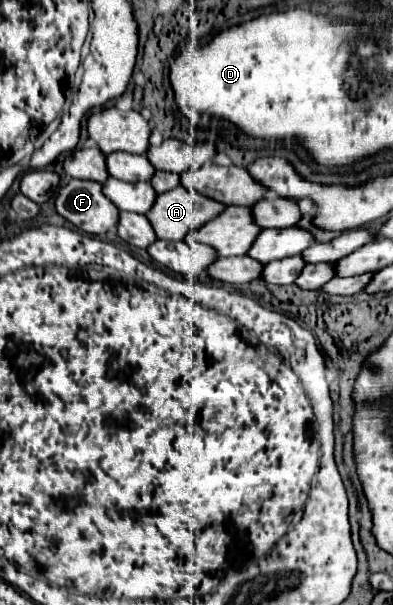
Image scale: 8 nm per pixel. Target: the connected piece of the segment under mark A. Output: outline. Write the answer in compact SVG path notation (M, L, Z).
M178 185L176 189L172 191L166 191L162 195L156 197L156 205L152 207L152 211L146 213L146 217L150 219L158 239L168 239L168 241L182 241L188 231L192 229L198 229L202 225L206 225L208 221L212 221L216 215L220 215L226 207L218 201L212 201L200 193L194 193L194 191L188 191L184 189L184 185Z

